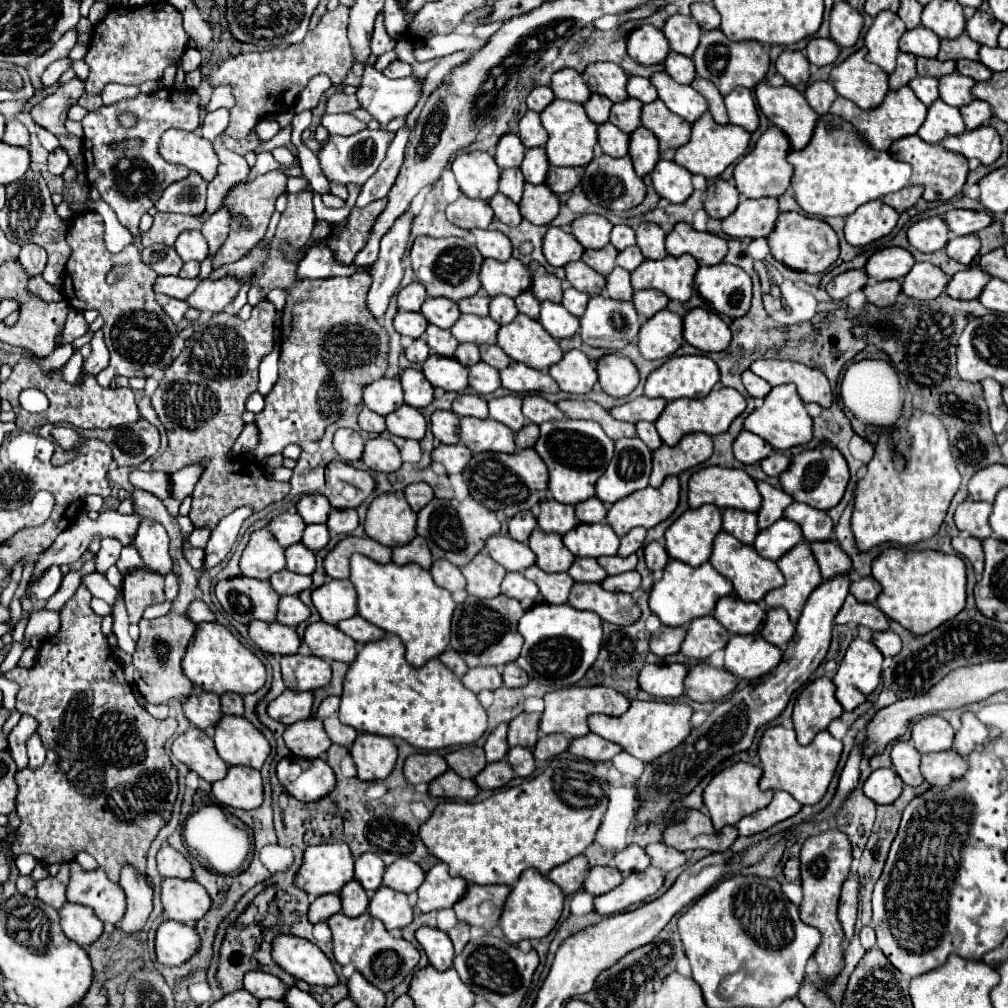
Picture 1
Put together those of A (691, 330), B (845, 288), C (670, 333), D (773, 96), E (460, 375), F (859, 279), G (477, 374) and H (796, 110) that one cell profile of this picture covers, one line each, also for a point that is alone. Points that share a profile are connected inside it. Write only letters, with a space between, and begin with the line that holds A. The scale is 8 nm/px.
A
B F
C
D H
E
G

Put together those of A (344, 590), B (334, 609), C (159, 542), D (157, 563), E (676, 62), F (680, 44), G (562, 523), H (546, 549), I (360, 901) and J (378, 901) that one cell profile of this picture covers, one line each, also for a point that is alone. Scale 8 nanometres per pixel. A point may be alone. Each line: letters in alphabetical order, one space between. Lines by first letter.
A B
C D
E
F
G
H
I
J

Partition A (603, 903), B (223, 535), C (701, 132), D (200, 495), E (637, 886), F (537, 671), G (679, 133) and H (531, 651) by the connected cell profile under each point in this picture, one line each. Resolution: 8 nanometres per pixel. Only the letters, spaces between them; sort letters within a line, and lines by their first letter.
A E
B
C
D
F H
G

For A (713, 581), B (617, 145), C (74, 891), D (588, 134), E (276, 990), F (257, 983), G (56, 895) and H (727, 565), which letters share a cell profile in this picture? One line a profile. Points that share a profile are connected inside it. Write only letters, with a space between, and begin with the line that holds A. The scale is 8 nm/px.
A
B
C
D
E F
G
H

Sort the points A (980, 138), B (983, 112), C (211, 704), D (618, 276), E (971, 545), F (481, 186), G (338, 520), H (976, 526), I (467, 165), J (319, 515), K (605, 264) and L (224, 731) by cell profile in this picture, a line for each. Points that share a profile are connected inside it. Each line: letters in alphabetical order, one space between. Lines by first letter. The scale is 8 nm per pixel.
A
B
C
D
E
F I
G
H
J
K
L

